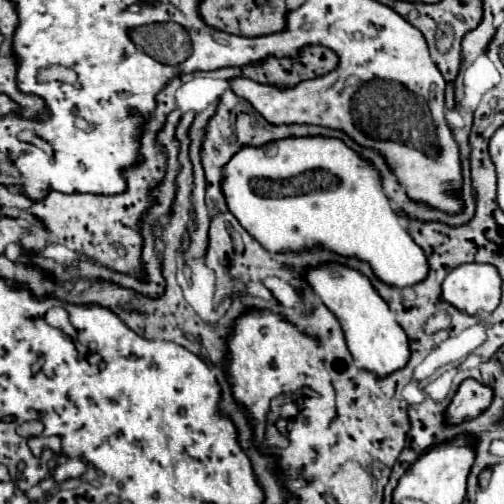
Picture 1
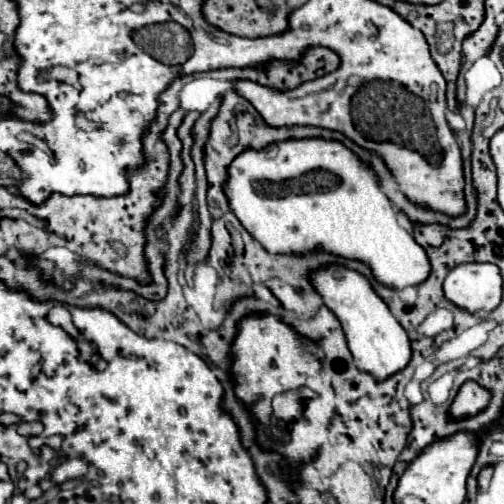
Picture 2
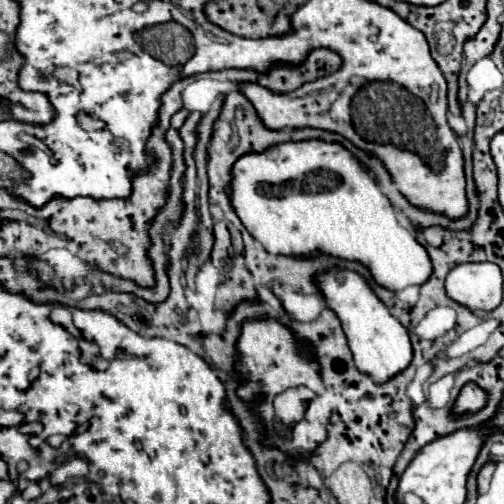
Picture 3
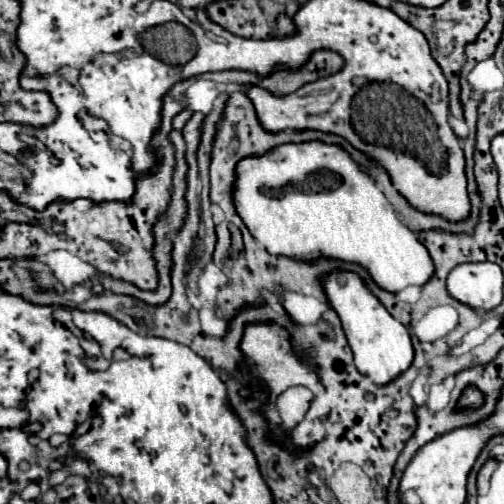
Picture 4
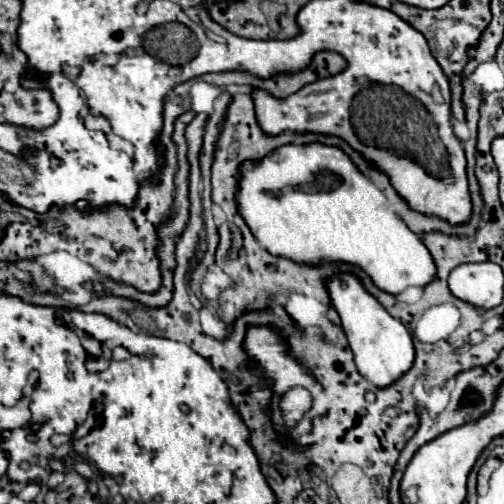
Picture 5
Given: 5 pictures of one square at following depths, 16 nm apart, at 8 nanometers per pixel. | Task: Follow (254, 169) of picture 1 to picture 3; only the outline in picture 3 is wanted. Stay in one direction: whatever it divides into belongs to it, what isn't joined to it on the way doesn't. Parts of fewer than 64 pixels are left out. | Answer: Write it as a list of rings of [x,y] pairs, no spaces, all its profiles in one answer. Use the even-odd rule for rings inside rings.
[[[300,140],[284,142],[264,152],[246,152],[232,164],[232,180],[228,184],[228,198],[240,222],[270,254],[332,254],[344,260],[358,260],[366,264],[378,284],[390,290],[406,286],[420,286],[432,274],[432,264],[426,250],[416,242],[412,230],[406,230],[380,192],[376,178],[366,170],[350,150],[340,142]]]

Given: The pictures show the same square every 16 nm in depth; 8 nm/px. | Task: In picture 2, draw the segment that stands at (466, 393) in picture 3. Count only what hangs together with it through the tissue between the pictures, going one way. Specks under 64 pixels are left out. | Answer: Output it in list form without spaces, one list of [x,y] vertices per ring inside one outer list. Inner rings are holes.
[[[466,380],[460,386],[456,398],[452,400],[452,404],[448,408],[448,418],[452,422],[460,422],[460,420],[472,418],[472,416],[480,414],[484,408],[488,408],[490,398],[492,398],[492,392],[488,388],[480,386],[474,380]]]

